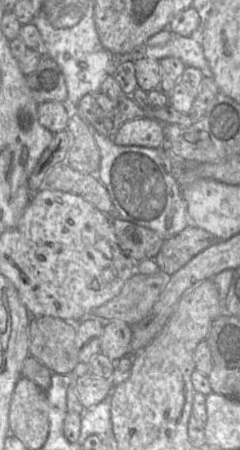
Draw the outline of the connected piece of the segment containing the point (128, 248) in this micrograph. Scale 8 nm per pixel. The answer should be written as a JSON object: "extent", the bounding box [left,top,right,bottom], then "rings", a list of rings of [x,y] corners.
{"extent":[111,218,164,263],"rings":[[[111,218],[111,223],[122,252],[135,263],[154,259],[164,239],[148,228],[121,218]]]}

